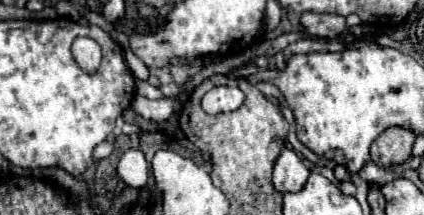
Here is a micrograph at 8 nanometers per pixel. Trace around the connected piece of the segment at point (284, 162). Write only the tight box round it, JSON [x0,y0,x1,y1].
[273,148,309,194]

